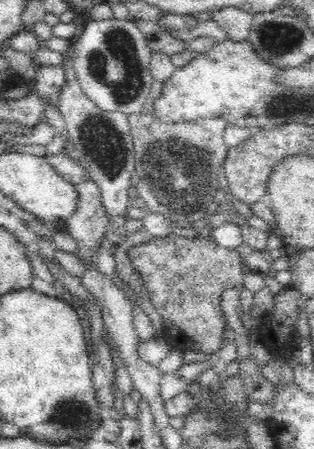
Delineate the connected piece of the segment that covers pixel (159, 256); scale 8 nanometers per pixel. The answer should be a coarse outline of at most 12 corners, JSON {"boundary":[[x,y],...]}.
{"boundary":[[213,237],[127,250],[167,338],[218,353],[242,258]]}

